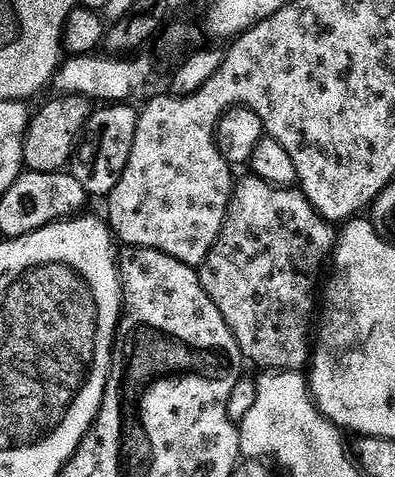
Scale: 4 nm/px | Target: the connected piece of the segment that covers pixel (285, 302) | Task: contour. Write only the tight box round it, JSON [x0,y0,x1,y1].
[199,178,335,369]

